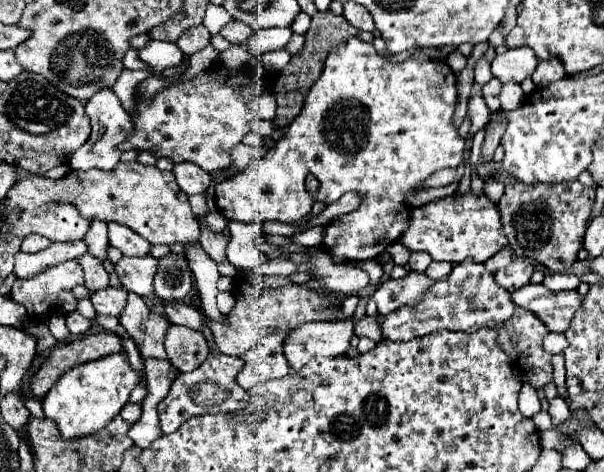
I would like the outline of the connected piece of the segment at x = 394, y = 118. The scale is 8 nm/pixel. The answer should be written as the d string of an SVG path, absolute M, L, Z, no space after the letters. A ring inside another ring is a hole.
M359 38L337 46L325 60L321 78L311 86L301 114L289 124L287 134L271 148L263 158L251 162L239 174L219 182L215 186L217 210L227 220L239 222L297 222L311 212L315 202L331 204L345 192L361 192L363 204L357 212L343 214L333 220L323 236L323 246L335 258L347 260L371 260L377 258L399 234L407 228L409 210L405 196L421 190L421 180L441 168L457 168L463 162L465 140L459 138L453 126L453 112L457 104L455 74L443 60L431 60L423 54L413 54L403 62L391 62L379 56L373 44ZM317 180L317 190L311 194L307 184Z

